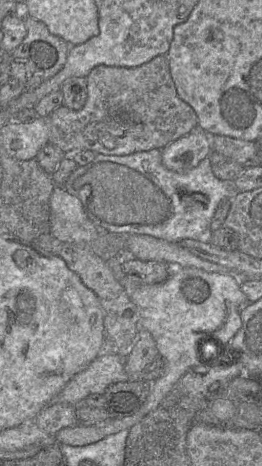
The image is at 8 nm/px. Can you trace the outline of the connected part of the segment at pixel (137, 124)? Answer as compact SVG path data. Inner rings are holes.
M166 55L156 56L137 67L98 65L91 70L86 79L87 99L81 109L72 110L61 106L47 116L49 143L58 146L65 153L71 150L90 150L96 154L121 156L152 149L162 150L198 127L197 114L177 94ZM99 132L111 134L115 146L105 147L98 138Z

